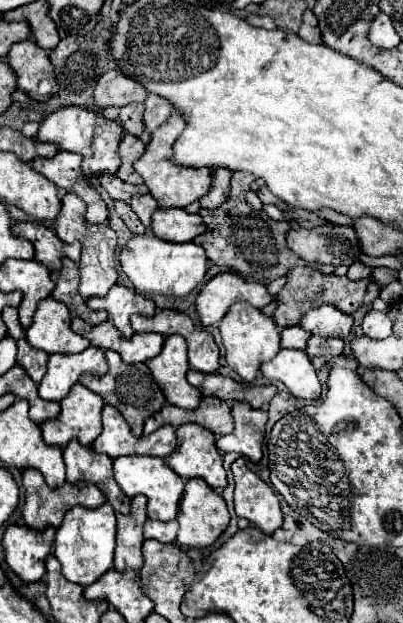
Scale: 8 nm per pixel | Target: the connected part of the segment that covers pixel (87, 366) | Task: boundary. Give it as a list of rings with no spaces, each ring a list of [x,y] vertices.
[[[88,347],[76,355],[50,355],[48,371],[38,385],[38,395],[46,401],[62,401],[80,375],[104,375],[106,359],[98,347]]]

